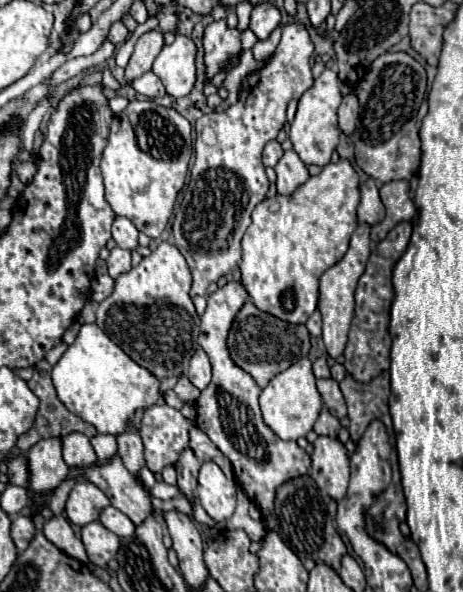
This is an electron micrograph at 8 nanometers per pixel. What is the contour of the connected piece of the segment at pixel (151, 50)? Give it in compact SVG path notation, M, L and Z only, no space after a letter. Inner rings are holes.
M159 29L141 35L125 67L125 85L131 85L137 77L151 71L151 65L161 49L163 49L163 33Z

